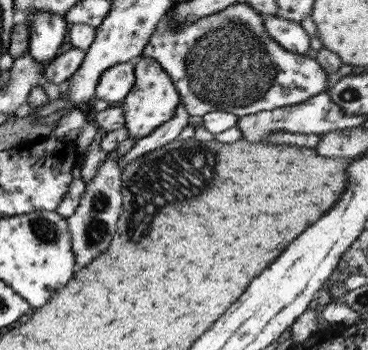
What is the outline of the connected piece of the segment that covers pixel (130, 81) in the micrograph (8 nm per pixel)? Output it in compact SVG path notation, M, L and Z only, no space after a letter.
M134 61L119 63L108 68L97 81L94 99L108 102L110 105L124 102L135 83Z

